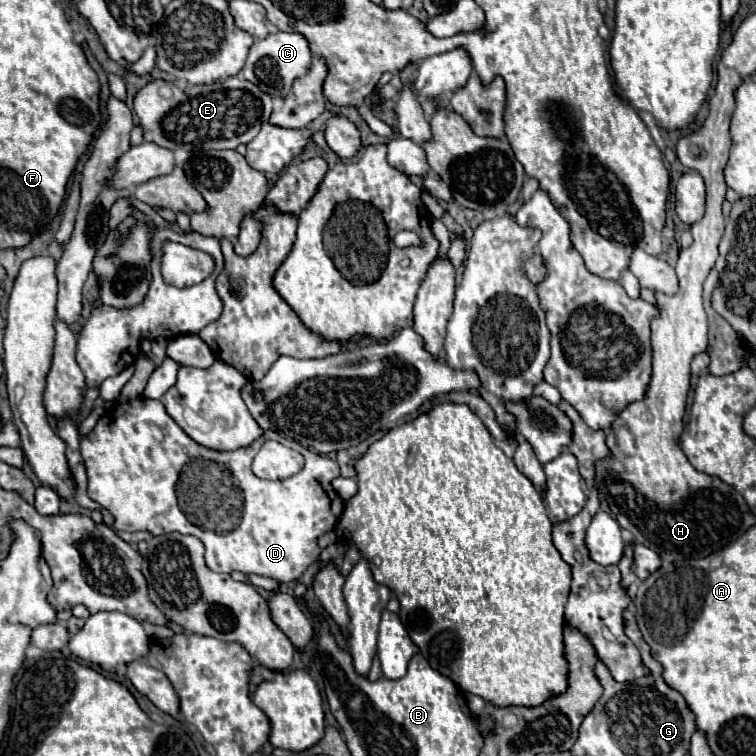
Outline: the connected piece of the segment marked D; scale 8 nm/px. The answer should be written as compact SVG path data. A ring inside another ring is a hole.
M140 396L134 402L114 404L110 410L106 410L104 418L98 420L96 428L80 442L80 454L88 472L88 496L114 516L114 532L148 530L152 534L192 534L206 546L206 566L212 572L228 574L238 570L288 584L298 580L302 572L320 558L322 548L318 538L334 530L344 510L344 502L340 502L340 496L336 490L332 490L330 484L336 476L340 476L340 468L334 460L314 454L302 448L298 442L286 440L284 436L276 434L274 438L290 448L296 448L304 456L306 464L304 470L292 478L280 482L264 482L250 470L252 458L266 442L264 436L246 448L238 448L234 452L216 452L196 444L168 416L160 400L148 400Z

